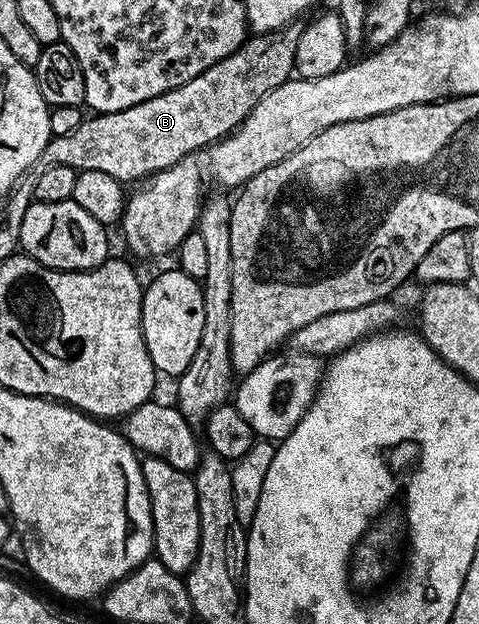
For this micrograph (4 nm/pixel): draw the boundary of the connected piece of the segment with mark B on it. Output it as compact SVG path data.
M293 22L276 32L249 35L244 45L234 50L234 54L222 58L222 62L214 62L214 66L210 66L210 70L202 70L198 78L190 78L190 82L166 94L158 94L158 98L138 102L138 106L130 106L117 112L89 115L80 123L78 130L70 130L70 134L53 136L48 141L48 145L35 162L35 171L45 172L50 170L50 166L70 166L77 172L102 170L102 174L110 174L121 182L140 179L143 181L145 178L155 176L156 173L174 166L191 152L199 152L201 148L207 148L216 141L224 139L229 132L235 132L250 114L250 110L254 110L254 106L258 106L258 102L266 98L270 90L293 79L296 72L296 51L303 32L304 24Z

